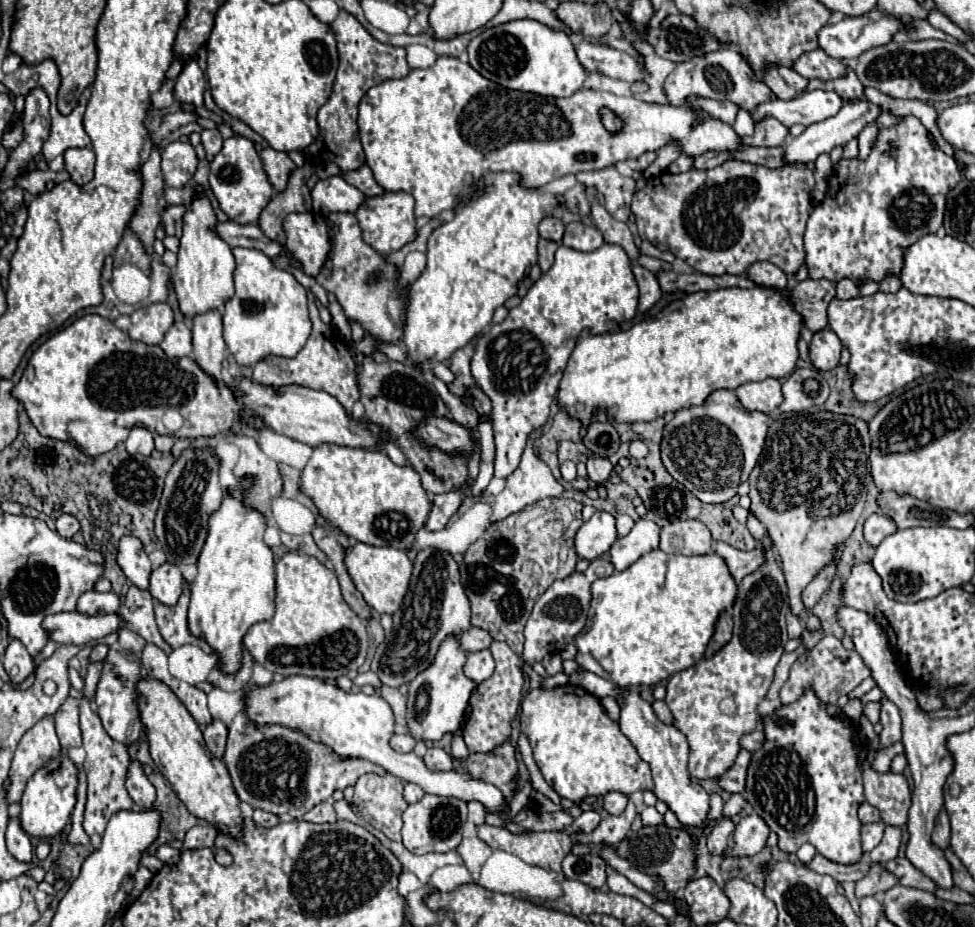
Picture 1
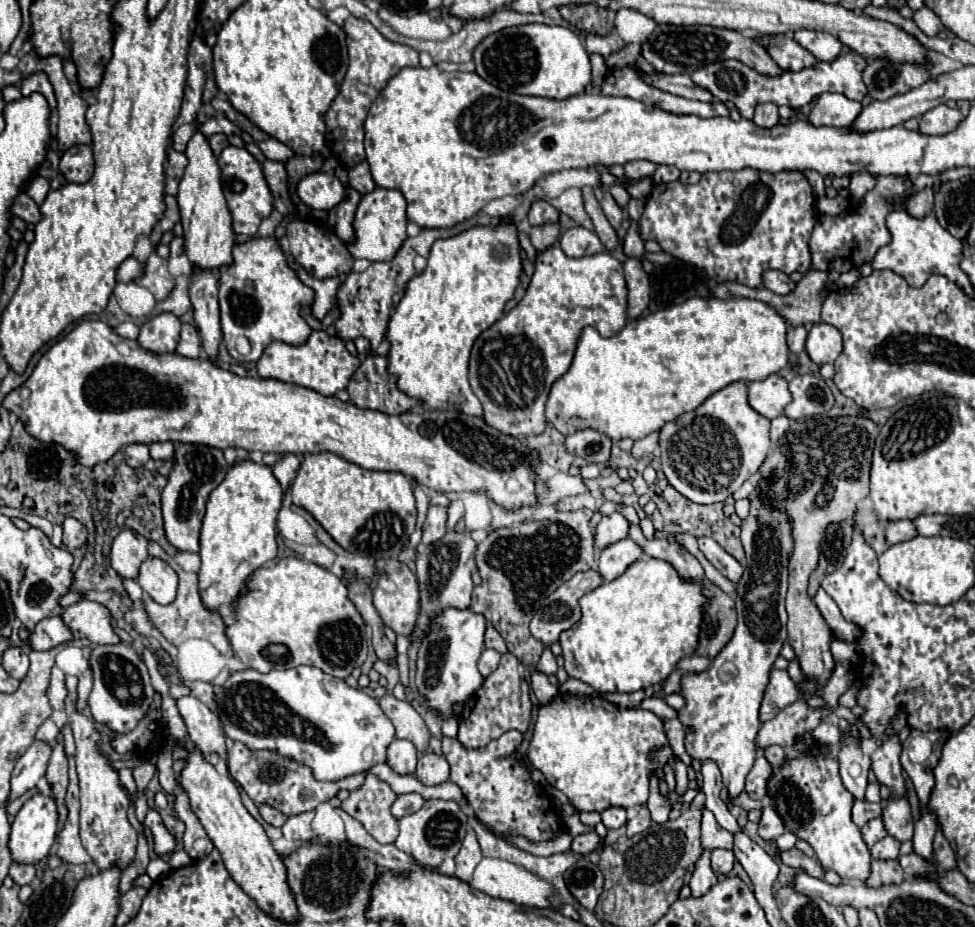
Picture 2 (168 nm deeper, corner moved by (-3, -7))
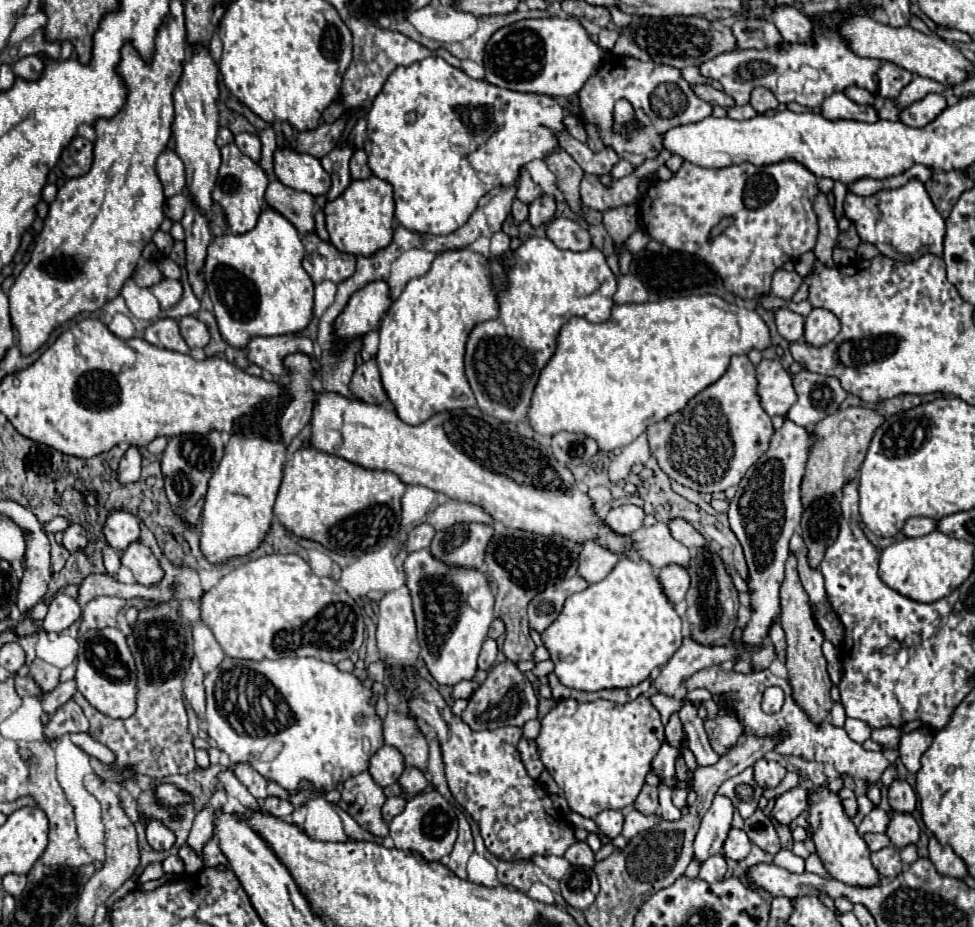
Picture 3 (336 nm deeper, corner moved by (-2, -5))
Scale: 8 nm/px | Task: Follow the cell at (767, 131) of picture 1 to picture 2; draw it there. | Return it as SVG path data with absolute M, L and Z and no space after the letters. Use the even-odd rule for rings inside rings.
M763 103L755 107L755 117L753 121L759 127L773 127L779 123L779 113L777 113L777 105L775 103Z

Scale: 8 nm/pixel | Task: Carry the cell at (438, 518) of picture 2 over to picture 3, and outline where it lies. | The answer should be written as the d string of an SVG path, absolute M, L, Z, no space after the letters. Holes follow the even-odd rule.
M420 523L412 529L412 533L408 535L408 541L406 541L406 549L408 551L418 551L418 549L428 549L430 547L430 541L434 537L434 527L430 523Z

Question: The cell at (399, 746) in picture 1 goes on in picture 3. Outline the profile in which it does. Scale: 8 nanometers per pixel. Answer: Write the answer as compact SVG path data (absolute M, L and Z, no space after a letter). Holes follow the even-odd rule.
M390 745L380 747L374 753L374 759L370 759L370 775L380 787L388 787L398 781L398 777L404 771L404 755Z

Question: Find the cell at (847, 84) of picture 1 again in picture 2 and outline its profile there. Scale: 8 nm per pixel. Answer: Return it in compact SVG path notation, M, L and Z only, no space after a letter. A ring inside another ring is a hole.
M843 53L835 61L829 61L829 63L817 61L813 67L807 67L801 71L783 71L779 77L765 77L765 75L757 73L755 69L743 65L741 61L729 59L729 61L719 61L719 63L707 65L703 69L697 69L691 75L691 79L697 85L709 89L715 99L733 101L735 107L739 109L741 117L751 119L757 103L771 101L775 105L789 105L793 109L799 109L799 107L807 105L815 95L821 95L825 91L843 93L849 99L861 101L867 95L867 87L863 85L863 79L861 79L861 73L865 67L867 67L867 61L861 55Z

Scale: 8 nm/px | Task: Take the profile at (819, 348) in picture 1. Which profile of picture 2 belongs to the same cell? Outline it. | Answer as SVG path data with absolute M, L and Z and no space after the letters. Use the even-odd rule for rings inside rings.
M823 321L811 325L807 335L807 355L817 365L833 363L841 353L841 333L833 325L827 325Z

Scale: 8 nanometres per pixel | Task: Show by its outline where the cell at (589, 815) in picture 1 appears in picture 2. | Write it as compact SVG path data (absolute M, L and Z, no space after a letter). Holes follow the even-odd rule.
M595 831L591 833L585 833L585 835L579 835L573 839L573 845L571 845L571 851L573 853L579 853L579 855L589 855L591 851L597 849L597 843L599 843L599 837Z

